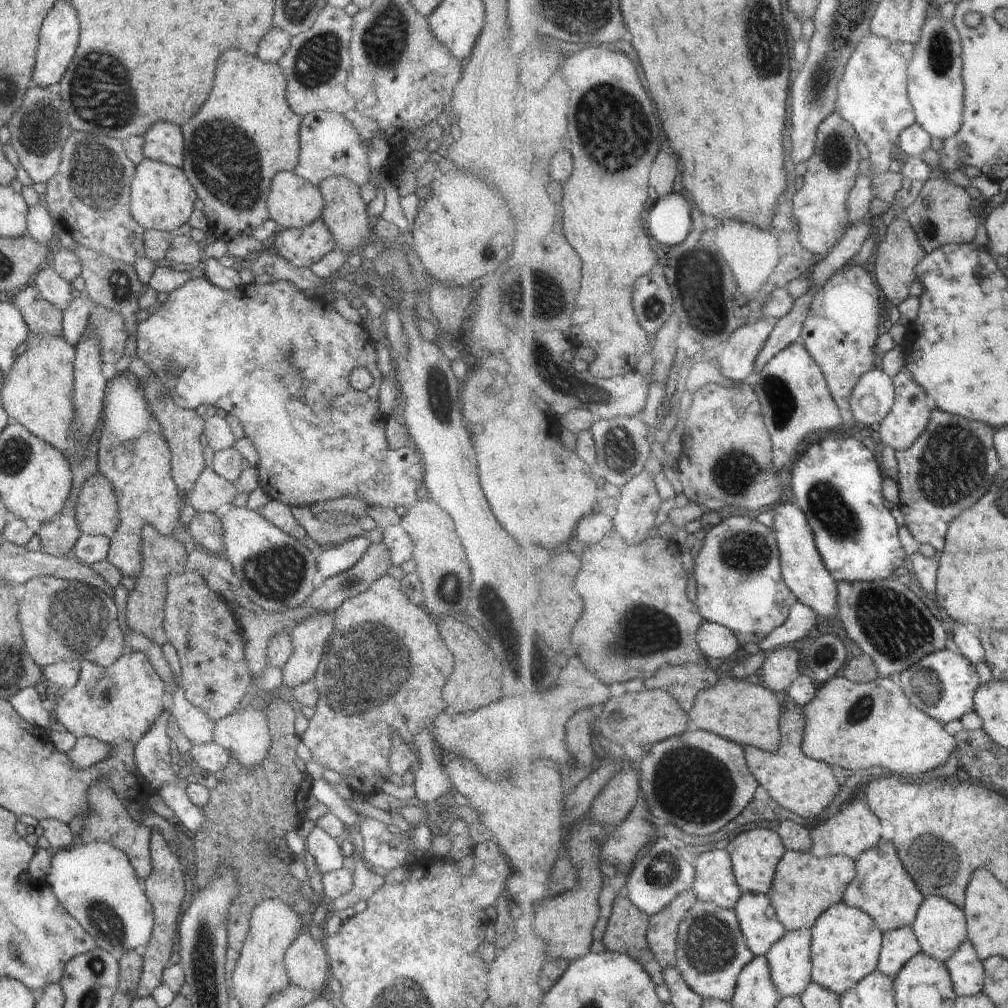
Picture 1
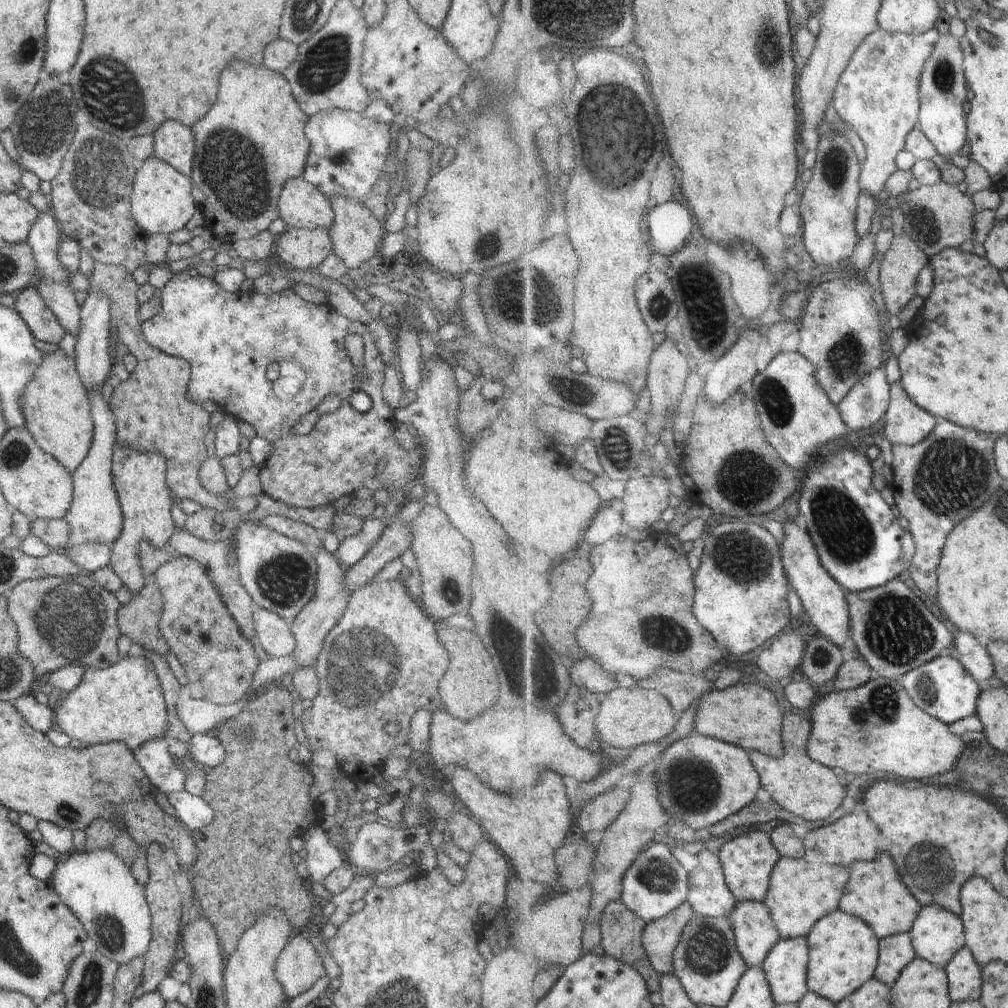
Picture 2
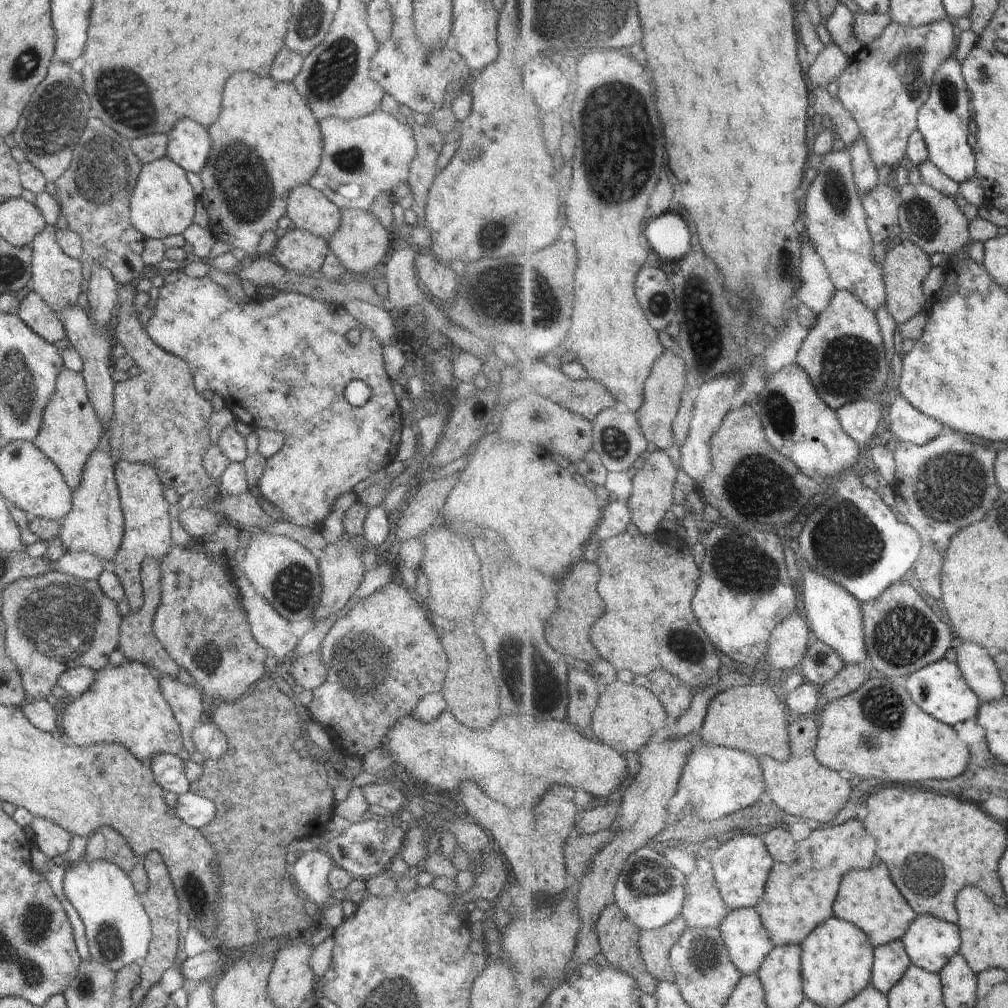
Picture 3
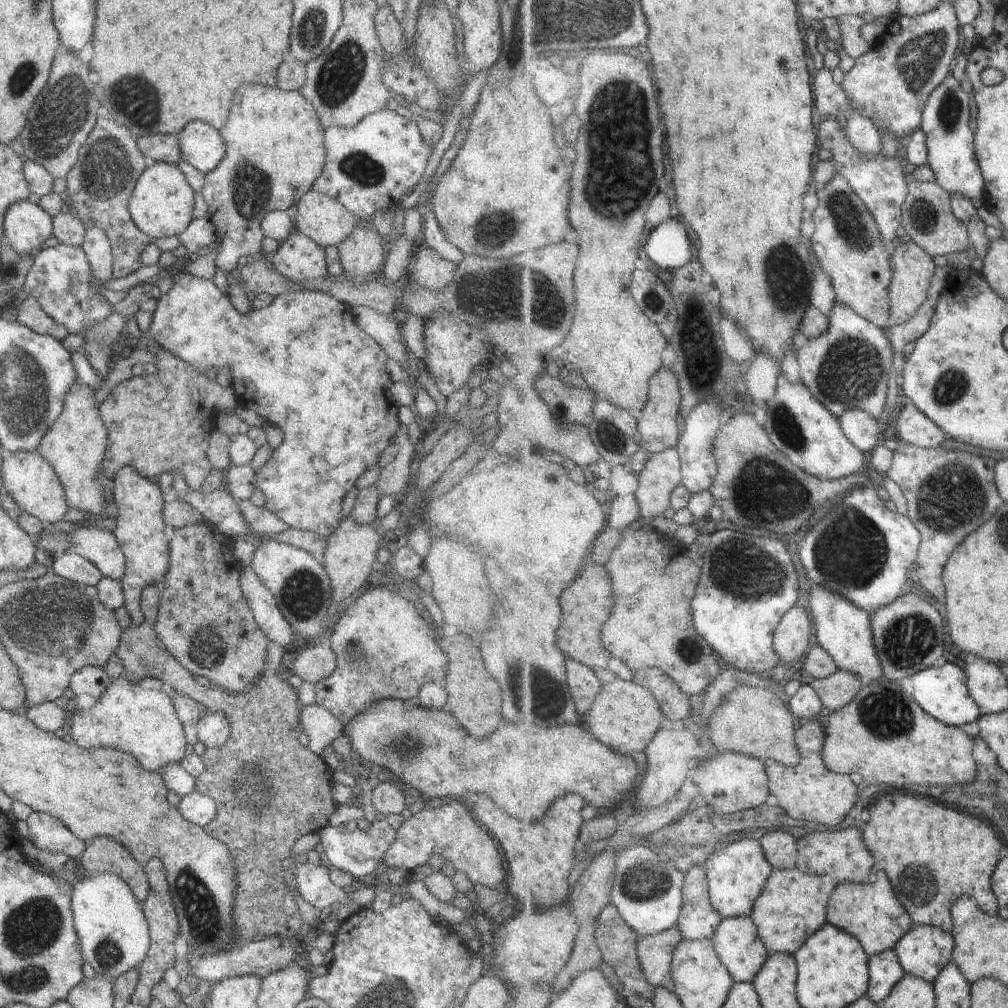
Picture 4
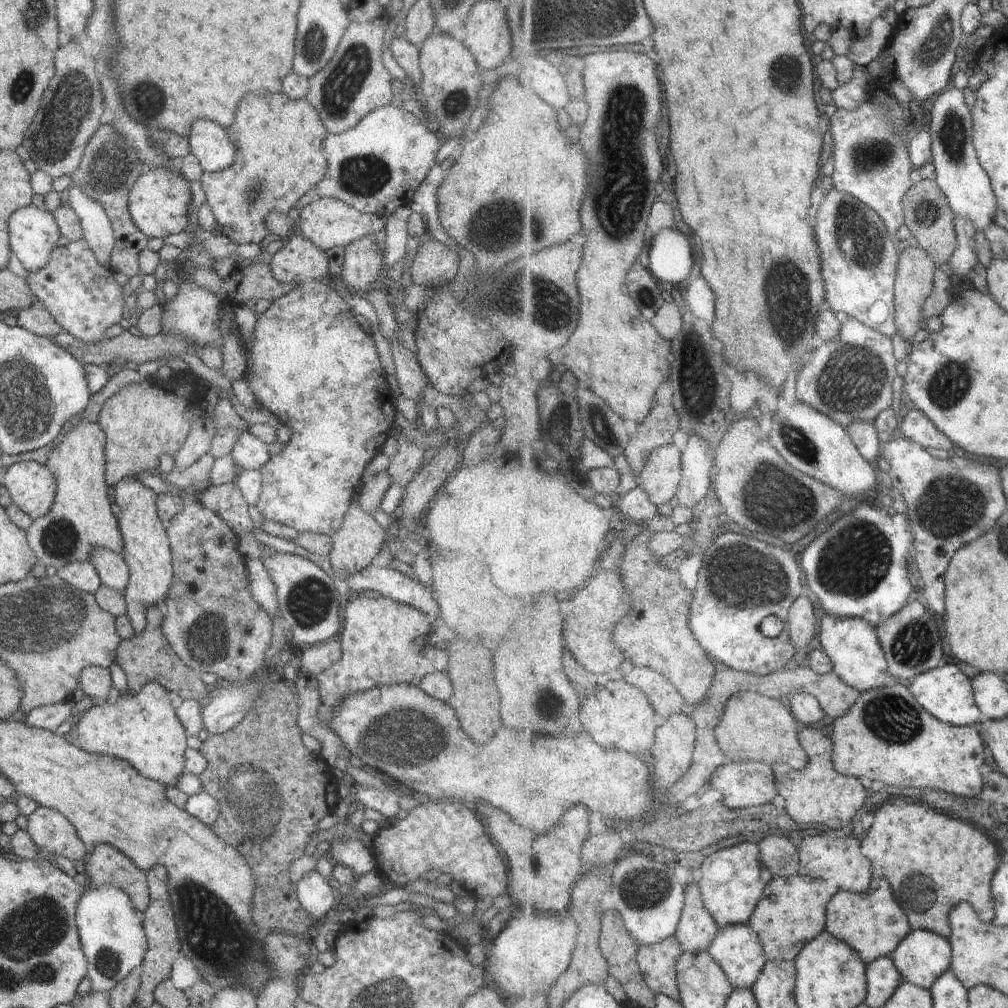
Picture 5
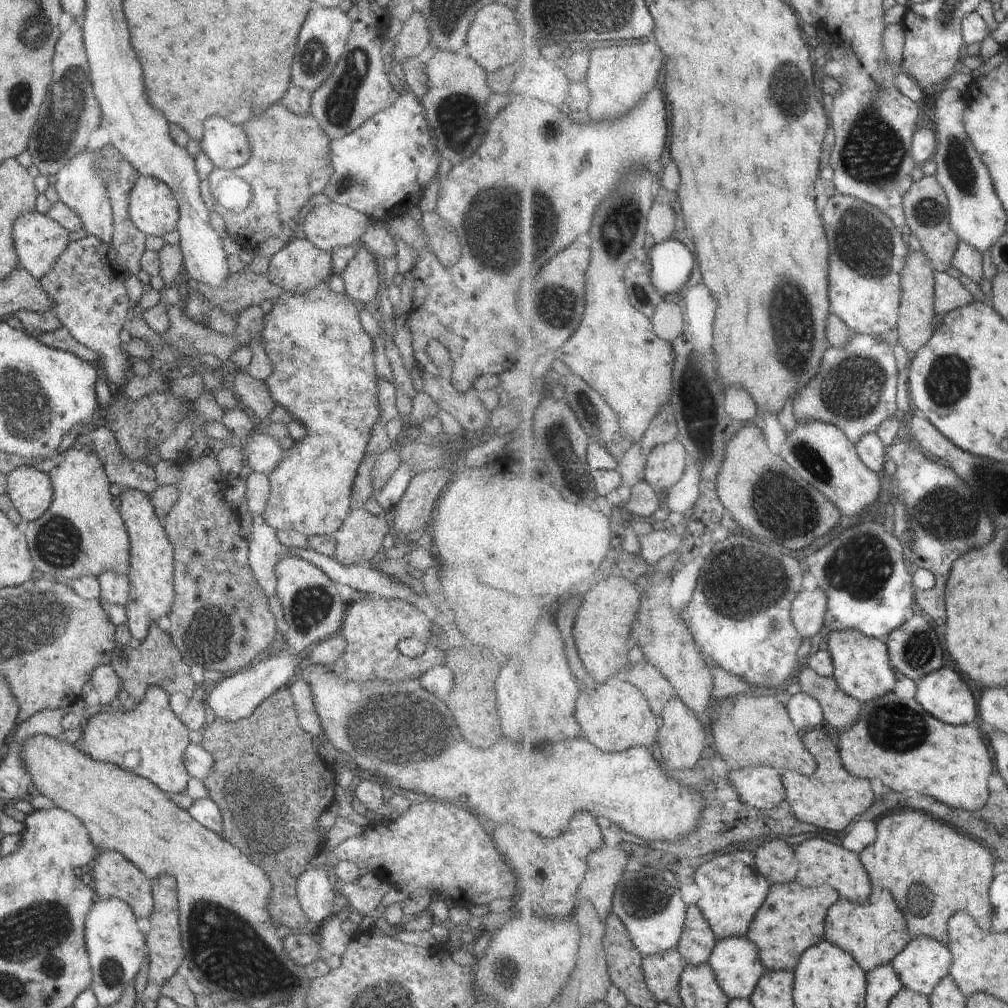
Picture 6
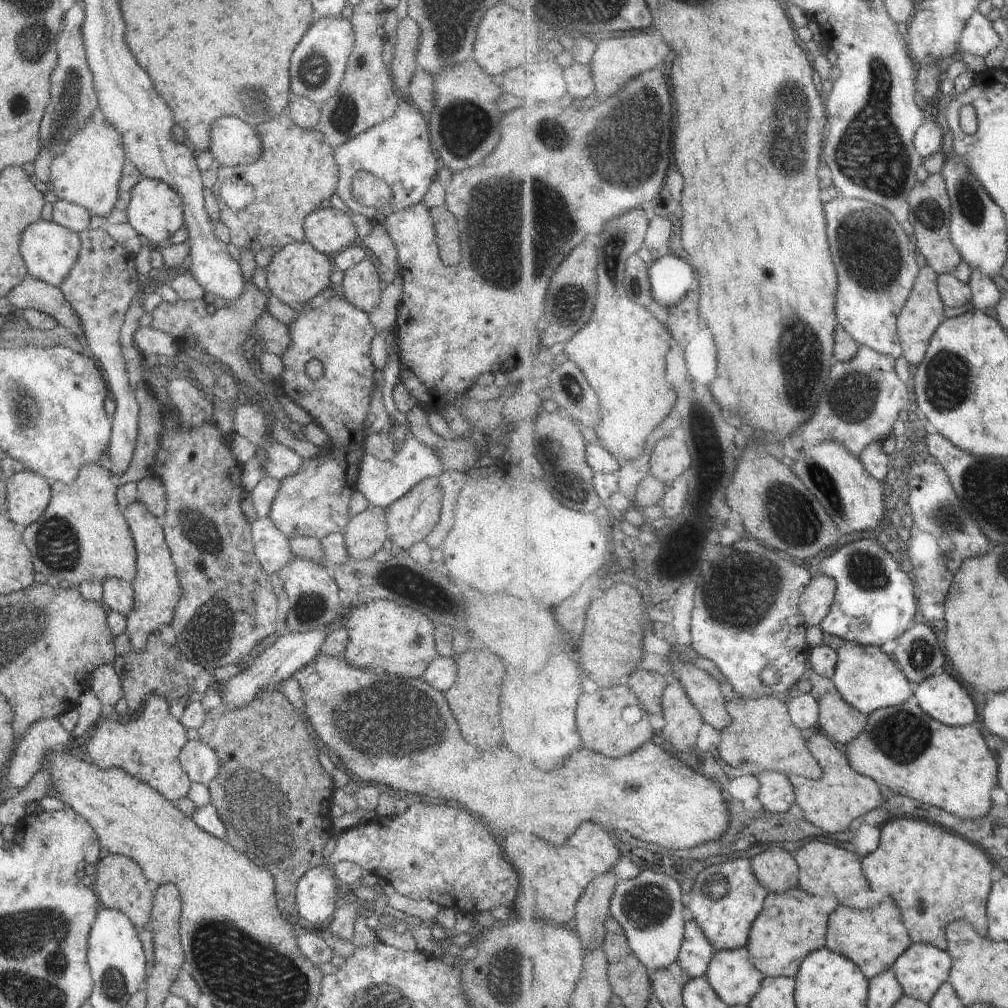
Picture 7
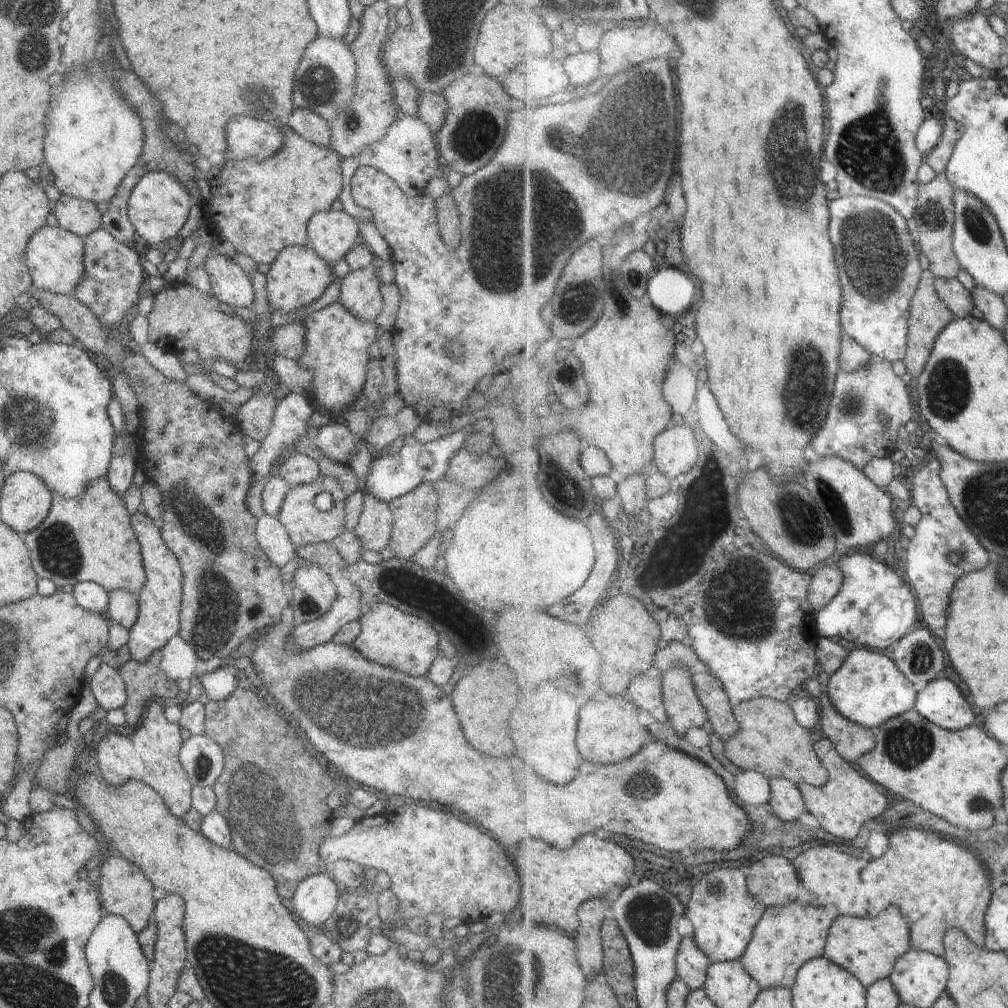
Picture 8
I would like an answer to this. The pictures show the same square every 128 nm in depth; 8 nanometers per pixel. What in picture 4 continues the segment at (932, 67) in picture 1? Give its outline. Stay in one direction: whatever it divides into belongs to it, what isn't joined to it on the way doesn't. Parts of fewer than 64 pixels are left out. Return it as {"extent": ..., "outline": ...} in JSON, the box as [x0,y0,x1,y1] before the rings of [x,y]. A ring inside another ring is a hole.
{"extent":[922,74,987,200],"outline":[[[952,74],[932,94],[924,112],[922,130],[928,134],[929,164],[939,183],[951,194],[966,194],[966,198],[974,200],[986,198],[987,182],[984,180],[979,154],[974,146],[970,94]]]}

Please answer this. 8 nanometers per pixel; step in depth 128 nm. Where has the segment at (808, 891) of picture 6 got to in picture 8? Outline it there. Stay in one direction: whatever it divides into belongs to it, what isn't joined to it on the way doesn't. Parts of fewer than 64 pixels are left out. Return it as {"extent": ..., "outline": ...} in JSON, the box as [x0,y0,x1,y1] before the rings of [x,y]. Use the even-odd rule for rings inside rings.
{"extent":[743,902,840,990],"outline":[[[796,902],[786,908],[768,908],[764,922],[760,922],[755,930],[752,946],[748,948],[748,954],[743,956],[743,961],[751,975],[760,982],[763,990],[778,986],[788,986],[793,989],[798,984],[799,972],[803,966],[818,956],[824,956],[830,928],[840,916],[840,910],[836,906],[818,910],[822,914],[816,914],[818,920],[814,920],[814,926],[810,926],[808,920],[812,916],[812,904],[804,906]],[[804,906],[808,906],[808,910]],[[806,922],[808,926],[802,926]]]}

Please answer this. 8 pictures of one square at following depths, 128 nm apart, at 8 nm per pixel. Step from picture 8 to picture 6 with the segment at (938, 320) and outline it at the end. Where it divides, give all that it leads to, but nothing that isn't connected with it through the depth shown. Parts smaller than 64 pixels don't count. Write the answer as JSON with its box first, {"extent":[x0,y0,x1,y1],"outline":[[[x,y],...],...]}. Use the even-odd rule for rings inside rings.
{"extent":[899,250,937,355],"outline":[[[924,250],[914,251],[908,258],[907,270],[903,280],[903,305],[899,316],[899,338],[902,350],[917,355],[935,336],[937,270],[935,263]]]}

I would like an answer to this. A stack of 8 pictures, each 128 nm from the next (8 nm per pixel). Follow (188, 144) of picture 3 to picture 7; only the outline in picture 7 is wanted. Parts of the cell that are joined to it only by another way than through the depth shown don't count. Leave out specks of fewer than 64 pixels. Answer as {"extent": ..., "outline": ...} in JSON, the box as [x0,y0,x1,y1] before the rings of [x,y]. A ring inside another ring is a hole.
{"extent":[208,118,263,167],"outline":[[[220,118],[212,126],[211,148],[208,153],[217,157],[220,166],[237,167],[257,162],[263,143],[258,132],[240,118]]]}

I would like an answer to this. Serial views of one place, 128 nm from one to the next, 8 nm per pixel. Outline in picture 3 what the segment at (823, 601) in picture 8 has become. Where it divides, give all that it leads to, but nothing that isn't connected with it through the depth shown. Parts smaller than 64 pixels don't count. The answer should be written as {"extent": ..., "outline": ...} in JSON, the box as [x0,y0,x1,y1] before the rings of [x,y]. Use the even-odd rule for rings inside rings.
{"extent":[761,614,814,672],"outline":[[[796,614],[772,633],[771,650],[761,666],[765,672],[794,670],[802,664],[814,640],[807,617]]]}

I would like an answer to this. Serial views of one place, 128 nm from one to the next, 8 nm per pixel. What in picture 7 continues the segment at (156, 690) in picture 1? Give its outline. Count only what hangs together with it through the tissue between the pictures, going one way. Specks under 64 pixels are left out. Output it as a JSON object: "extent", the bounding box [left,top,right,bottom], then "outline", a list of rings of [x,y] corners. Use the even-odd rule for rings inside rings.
{"extent":[83,695,191,800],"outline":[[[150,695],[142,711],[133,715],[130,722],[120,724],[118,717],[101,718],[92,728],[92,738],[83,751],[90,754],[100,769],[121,769],[141,782],[150,784],[162,797],[181,800],[188,797],[191,781],[179,764],[179,755],[191,734],[169,712],[164,698]]]}

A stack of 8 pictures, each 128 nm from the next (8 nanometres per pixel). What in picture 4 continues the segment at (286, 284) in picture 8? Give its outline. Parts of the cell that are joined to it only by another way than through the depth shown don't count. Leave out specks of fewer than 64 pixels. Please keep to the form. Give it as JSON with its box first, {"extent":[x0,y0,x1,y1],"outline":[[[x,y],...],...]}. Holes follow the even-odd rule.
{"extent":[270,230,329,284],"outline":[[[297,230],[270,255],[274,268],[288,280],[307,284],[313,279],[329,276],[325,248]]]}

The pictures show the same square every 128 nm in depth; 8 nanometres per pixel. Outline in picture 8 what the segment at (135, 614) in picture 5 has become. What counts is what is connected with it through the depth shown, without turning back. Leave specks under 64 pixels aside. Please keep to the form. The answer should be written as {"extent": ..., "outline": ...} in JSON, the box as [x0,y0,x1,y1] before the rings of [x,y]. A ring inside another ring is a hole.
{"extent":[127,511,183,662],"outline":[[[138,511],[130,515],[130,522],[141,548],[146,582],[136,596],[139,604],[138,618],[129,630],[127,647],[132,659],[146,662],[152,656],[152,652],[161,651],[170,638],[178,635],[183,595],[183,570],[172,551],[164,544],[160,529],[154,525],[148,515]]]}

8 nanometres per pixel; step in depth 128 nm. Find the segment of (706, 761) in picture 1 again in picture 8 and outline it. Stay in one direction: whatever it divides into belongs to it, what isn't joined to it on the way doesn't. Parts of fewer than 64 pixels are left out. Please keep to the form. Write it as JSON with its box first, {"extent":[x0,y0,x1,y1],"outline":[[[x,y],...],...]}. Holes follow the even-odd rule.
{"extent":[770,778,808,820],"outline":[[[786,778],[772,780],[774,798],[770,804],[776,810],[776,814],[784,820],[798,820],[808,810],[804,794],[798,786],[799,784],[794,784],[792,780]]]}

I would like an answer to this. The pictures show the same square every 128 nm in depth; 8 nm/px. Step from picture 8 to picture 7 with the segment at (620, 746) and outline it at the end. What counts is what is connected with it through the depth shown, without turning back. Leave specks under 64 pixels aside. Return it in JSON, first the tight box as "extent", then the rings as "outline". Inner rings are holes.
{"extent":[580,686,654,758],"outline":[[[620,686],[614,690],[596,690],[586,692],[580,700],[580,734],[584,734],[584,744],[588,750],[602,752],[610,758],[622,758],[634,754],[640,746],[654,738],[654,728],[650,722],[650,712],[642,700],[628,688]]]}

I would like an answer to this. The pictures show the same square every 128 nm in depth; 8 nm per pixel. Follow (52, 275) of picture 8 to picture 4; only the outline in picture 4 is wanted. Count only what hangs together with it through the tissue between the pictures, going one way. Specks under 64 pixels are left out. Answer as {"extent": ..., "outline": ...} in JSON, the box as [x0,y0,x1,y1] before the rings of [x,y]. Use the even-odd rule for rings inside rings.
{"extent":[4,199,53,256],"outline":[[[28,199],[14,202],[4,214],[4,241],[20,256],[36,255],[53,240],[53,218]]]}

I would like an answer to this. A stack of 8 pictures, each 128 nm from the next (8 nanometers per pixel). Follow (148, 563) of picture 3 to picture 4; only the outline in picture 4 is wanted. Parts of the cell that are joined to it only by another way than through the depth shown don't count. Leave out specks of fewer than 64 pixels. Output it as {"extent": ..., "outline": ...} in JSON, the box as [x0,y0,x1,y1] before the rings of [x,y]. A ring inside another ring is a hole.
{"extent":[115,582,337,943],"outline":[[[152,582],[152,584],[148,584],[144,590],[142,590],[141,594],[141,609],[144,613],[144,622],[140,624],[140,626],[132,625],[126,630],[121,631],[121,636],[119,638],[119,644],[115,650],[115,654],[120,658],[123,668],[124,668],[124,676],[128,678],[128,680],[132,680],[132,682],[138,682],[138,680],[142,680],[142,678],[150,677],[154,679],[158,679],[162,683],[168,682],[176,692],[182,694],[182,696],[188,696],[188,698],[192,698],[195,700],[206,712],[214,713],[214,714],[224,714],[224,718],[227,720],[228,728],[230,728],[229,739],[220,750],[218,748],[213,748],[212,750],[205,750],[201,755],[205,769],[204,772],[195,778],[196,781],[196,791],[201,792],[202,794],[211,796],[217,804],[217,814],[216,818],[210,825],[204,827],[204,832],[206,834],[211,834],[214,838],[220,840],[228,847],[228,852],[230,852],[230,856],[232,856],[232,860],[234,860],[234,872],[236,872],[236,876],[238,879],[236,880],[236,900],[234,900],[234,910],[232,910],[232,918],[234,918],[234,937],[236,940],[239,940],[240,943],[257,940],[259,938],[265,938],[269,936],[277,936],[277,937],[289,937],[291,939],[300,937],[300,927],[302,926],[302,916],[300,916],[298,911],[298,906],[296,904],[296,900],[294,899],[294,893],[286,886],[283,881],[283,875],[285,871],[288,869],[289,861],[286,859],[289,856],[289,851],[291,846],[296,842],[297,839],[302,838],[302,836],[306,836],[306,834],[318,832],[321,828],[324,828],[329,824],[328,818],[336,811],[337,805],[332,798],[332,786],[333,786],[333,771],[326,764],[324,759],[317,754],[314,754],[308,747],[303,746],[300,743],[298,738],[303,733],[303,729],[301,726],[300,720],[300,709],[301,705],[299,702],[299,698],[297,697],[296,690],[293,689],[285,679],[285,676],[280,672],[275,671],[270,666],[263,671],[263,675],[258,677],[256,682],[253,682],[249,688],[243,693],[231,693],[226,689],[218,688],[216,686],[201,686],[196,680],[194,680],[193,674],[190,674],[188,670],[180,664],[172,656],[172,653],[162,644],[162,641],[156,636],[154,630],[154,624],[156,623],[156,618],[159,610],[159,599],[160,599],[160,589],[161,584],[157,584],[156,582]],[[252,768],[252,770],[250,770]],[[258,784],[262,784],[262,792],[258,792]],[[270,788],[270,790],[268,790]],[[240,790],[244,790],[242,794],[244,794],[244,802],[240,804],[240,796],[238,796],[238,792]],[[232,798],[232,800],[230,800]],[[248,798],[248,800],[246,800]],[[268,808],[272,808],[272,810],[268,810]],[[240,814],[240,816],[238,816]]]}

